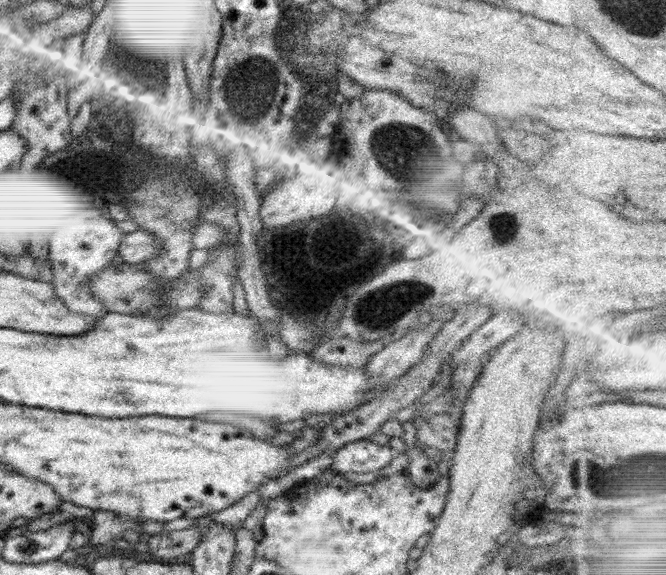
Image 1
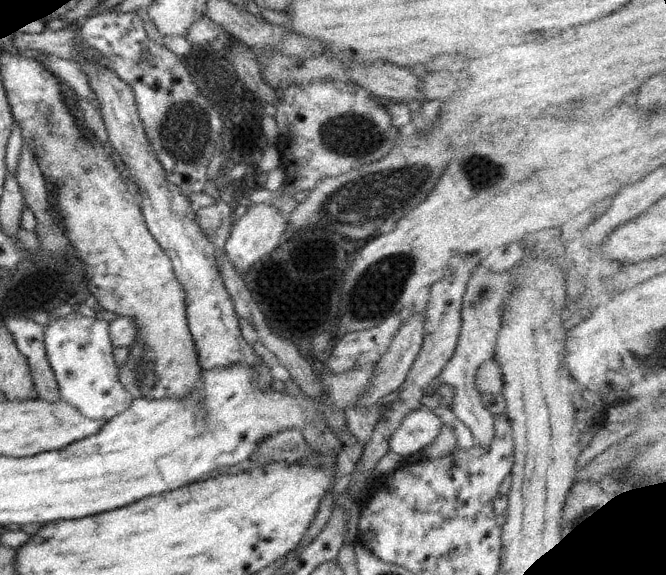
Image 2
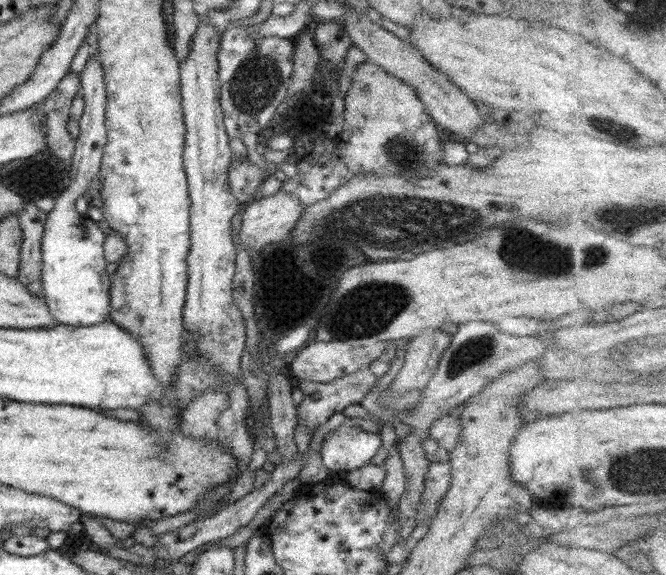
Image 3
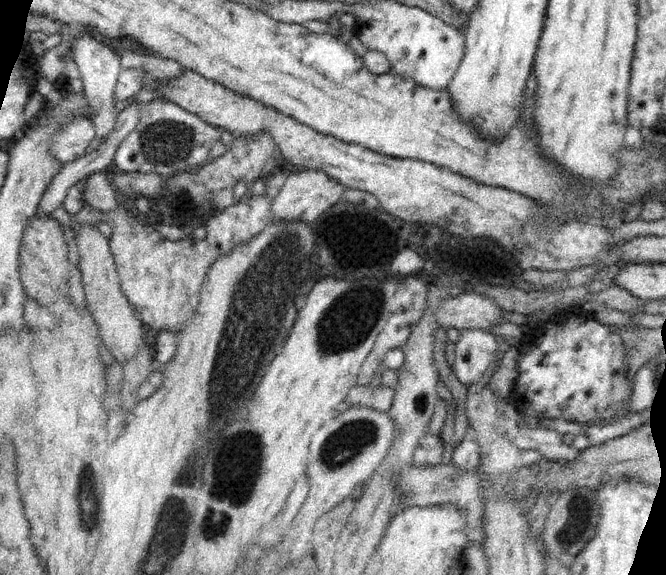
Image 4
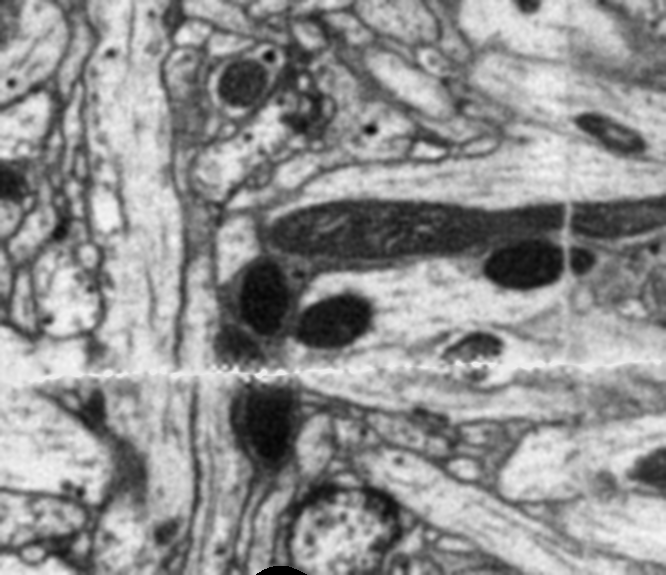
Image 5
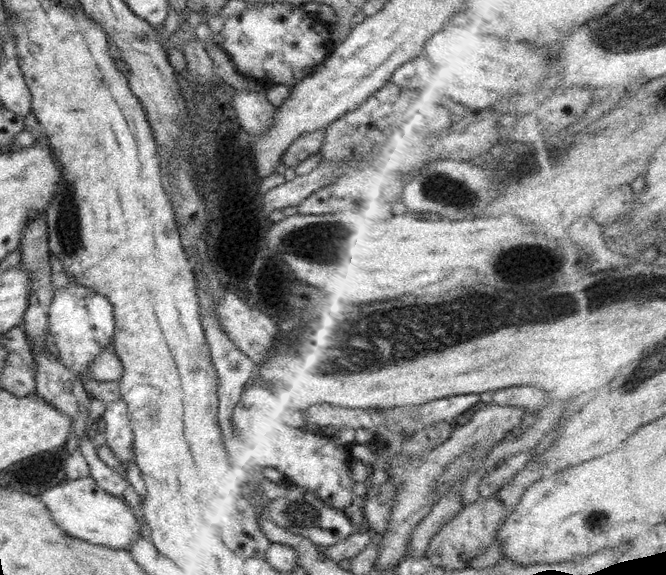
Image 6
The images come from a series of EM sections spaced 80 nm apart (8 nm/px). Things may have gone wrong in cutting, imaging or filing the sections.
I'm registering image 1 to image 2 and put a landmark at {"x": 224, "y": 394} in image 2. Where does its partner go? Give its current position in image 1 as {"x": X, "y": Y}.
{"x": 197, "y": 346}

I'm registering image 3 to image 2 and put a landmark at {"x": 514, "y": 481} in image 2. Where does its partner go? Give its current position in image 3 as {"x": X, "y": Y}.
{"x": 425, "y": 536}

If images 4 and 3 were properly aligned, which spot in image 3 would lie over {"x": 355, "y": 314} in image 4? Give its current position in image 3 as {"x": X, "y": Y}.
{"x": 350, "y": 318}

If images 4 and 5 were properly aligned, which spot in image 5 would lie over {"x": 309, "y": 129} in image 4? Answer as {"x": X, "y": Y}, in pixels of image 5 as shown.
{"x": 182, "y": 212}

